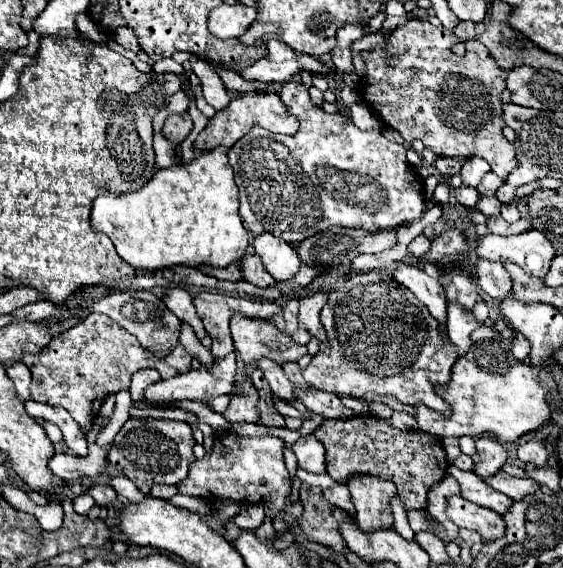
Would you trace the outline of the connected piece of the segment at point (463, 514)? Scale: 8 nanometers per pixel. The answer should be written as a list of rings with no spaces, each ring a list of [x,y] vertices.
[[[450,495],[446,501],[446,515],[458,527],[474,529],[482,533],[482,541],[498,539],[504,535],[504,521],[498,513],[486,507],[478,507],[460,495]]]

